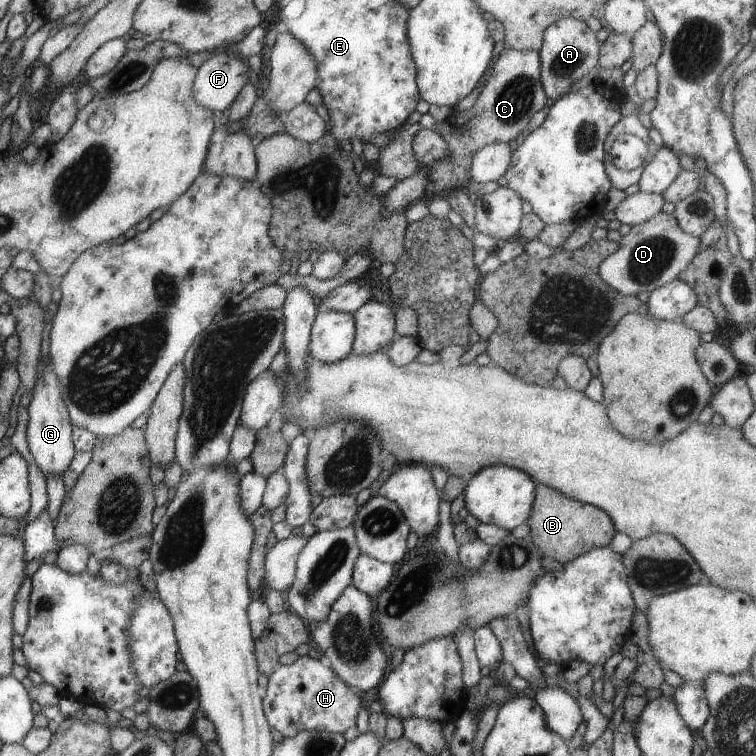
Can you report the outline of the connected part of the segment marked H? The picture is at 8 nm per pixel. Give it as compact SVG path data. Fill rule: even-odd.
M304 655L292 664L278 665L268 676L262 711L269 726L287 738L301 730L343 733L355 725L357 712L363 704L358 691L337 678L321 658L313 659Z

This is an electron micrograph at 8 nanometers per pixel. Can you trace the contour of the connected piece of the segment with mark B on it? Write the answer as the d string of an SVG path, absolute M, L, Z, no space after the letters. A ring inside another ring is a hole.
M543 484L535 486L534 499L526 522L530 542L537 548L537 553L542 558L551 558L559 564L571 562L578 554L593 548L607 547L616 531L609 516L599 508L561 498L557 492L545 488Z

